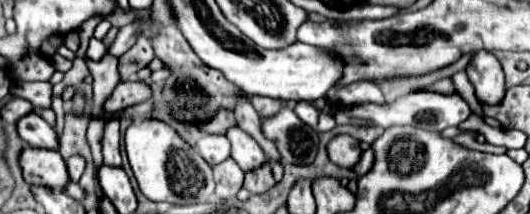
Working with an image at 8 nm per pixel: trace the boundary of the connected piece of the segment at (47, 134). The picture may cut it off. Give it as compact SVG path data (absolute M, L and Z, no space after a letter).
M30 113L30 117L18 121L18 133L30 147L52 149L52 151L58 151L60 147L56 131L36 113Z

